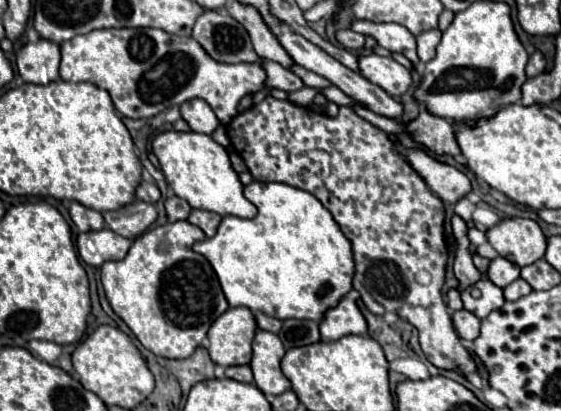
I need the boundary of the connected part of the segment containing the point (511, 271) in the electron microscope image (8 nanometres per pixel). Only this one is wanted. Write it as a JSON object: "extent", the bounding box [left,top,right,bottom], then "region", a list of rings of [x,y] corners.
{"extent":[486,257,520,289],"region":[[[496,257],[496,259],[490,259],[486,277],[494,285],[498,285],[498,287],[504,289],[512,281],[516,281],[516,277],[520,277],[520,267],[516,263],[512,263],[512,261],[508,261],[506,257]]]}

